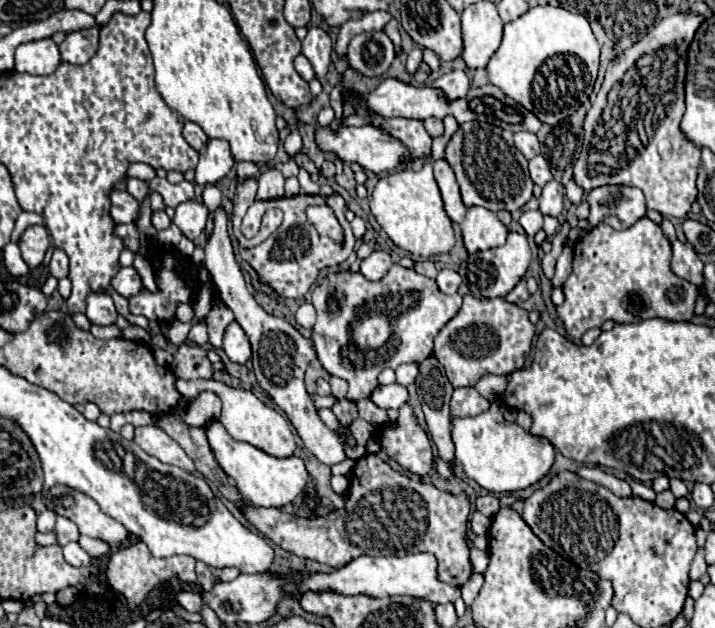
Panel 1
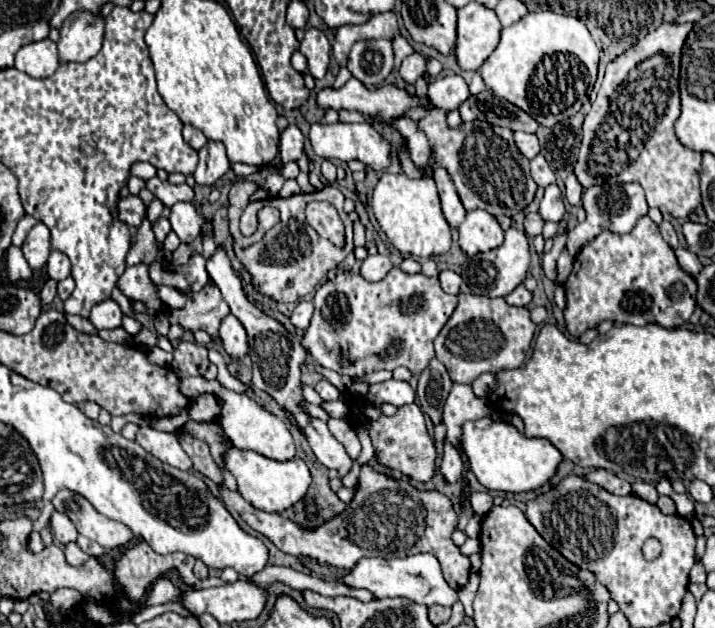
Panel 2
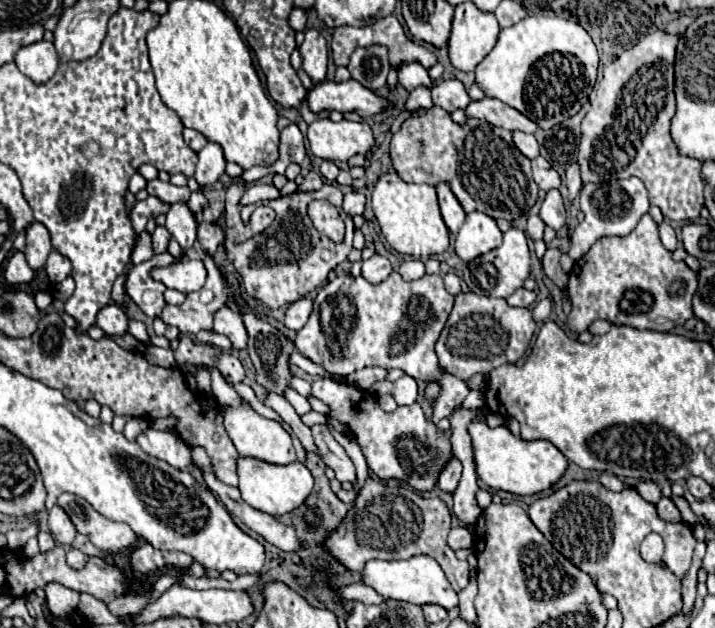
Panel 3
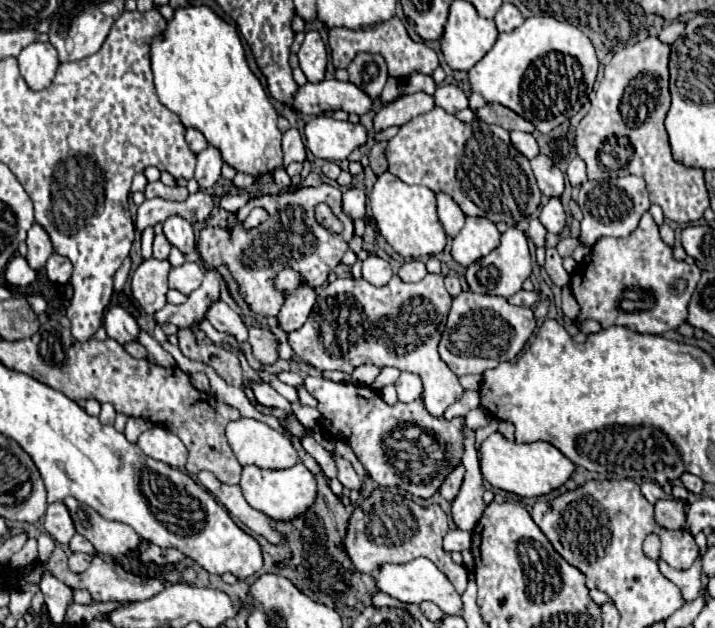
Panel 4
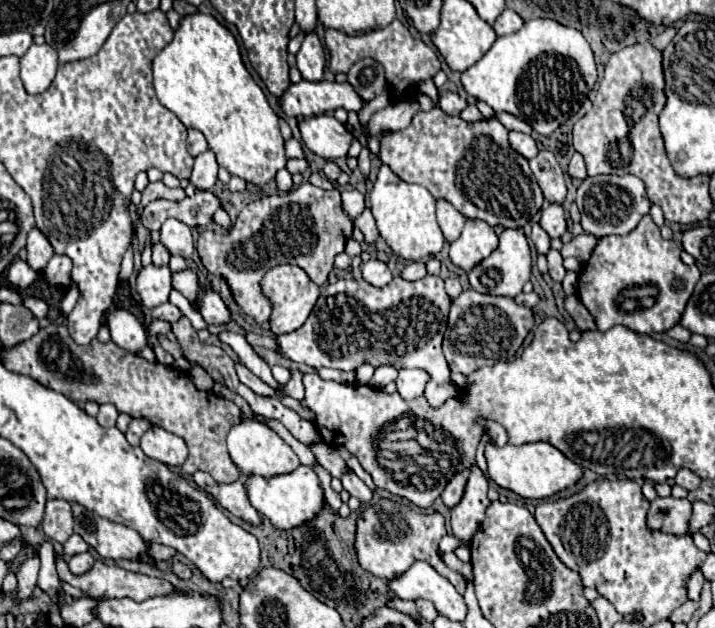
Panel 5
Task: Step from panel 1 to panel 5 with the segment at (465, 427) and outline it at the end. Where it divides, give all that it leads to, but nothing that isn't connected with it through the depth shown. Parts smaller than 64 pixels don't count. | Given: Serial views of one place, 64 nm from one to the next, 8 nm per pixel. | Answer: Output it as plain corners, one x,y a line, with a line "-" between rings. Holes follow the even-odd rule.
494,442
486,444
486,474
488,478
498,484
500,488
512,490
514,494
522,498
548,498
572,484
576,484
582,476
582,468
568,460
558,448
554,448
548,442
534,442
534,444
506,444
506,446
496,446

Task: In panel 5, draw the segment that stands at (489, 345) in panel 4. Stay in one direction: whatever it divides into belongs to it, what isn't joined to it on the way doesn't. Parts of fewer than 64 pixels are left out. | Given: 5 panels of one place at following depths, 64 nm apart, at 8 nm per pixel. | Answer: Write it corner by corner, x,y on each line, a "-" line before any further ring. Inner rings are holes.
470,288
452,300
442,352
452,372
472,374
476,368
492,366
500,360
512,360
532,326
534,314
530,308
516,304
512,298
480,294

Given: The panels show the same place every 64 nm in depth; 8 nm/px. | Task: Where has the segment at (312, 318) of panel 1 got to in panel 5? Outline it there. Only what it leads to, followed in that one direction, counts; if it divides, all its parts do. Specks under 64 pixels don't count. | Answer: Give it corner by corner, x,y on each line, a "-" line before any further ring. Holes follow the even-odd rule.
282,264
282,266
268,270
268,274
262,280
262,290
274,304
274,310
270,316
274,334
286,334
286,332
294,332
296,328
300,328
306,322
308,314
312,312
312,308
320,296
318,286
306,276
306,272
292,264

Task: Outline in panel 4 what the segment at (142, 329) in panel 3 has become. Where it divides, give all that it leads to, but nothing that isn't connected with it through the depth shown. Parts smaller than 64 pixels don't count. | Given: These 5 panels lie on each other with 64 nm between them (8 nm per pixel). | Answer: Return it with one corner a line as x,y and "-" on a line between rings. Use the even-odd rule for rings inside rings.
140,330
140,336
138,336
140,344
144,344
148,348
148,360
150,362
156,362
158,366
164,366
164,368
172,368
176,366
176,360
172,358
172,354
168,354
152,336
146,334
144,330

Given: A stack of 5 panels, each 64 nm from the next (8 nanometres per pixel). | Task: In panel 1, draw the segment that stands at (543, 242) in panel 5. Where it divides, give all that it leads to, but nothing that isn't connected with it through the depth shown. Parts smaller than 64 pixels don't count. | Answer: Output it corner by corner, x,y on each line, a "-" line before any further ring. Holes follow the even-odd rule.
526,210
526,212
522,212
518,222
526,230
528,236
534,236
542,228
542,214
538,210

